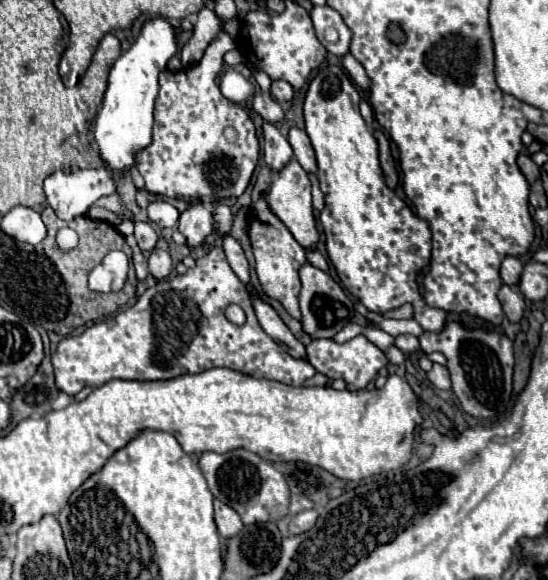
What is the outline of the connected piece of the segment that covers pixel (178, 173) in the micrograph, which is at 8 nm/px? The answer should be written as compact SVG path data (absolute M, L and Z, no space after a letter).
M221 30L209 42L197 66L183 68L179 72L169 72L169 70L161 72L159 98L155 102L153 144L139 154L139 162L137 162L137 170L145 180L147 192L157 196L187 200L187 202L219 202L231 196L241 196L245 192L260 154L255 126L249 114L241 106L229 102L217 86L217 78L225 64L223 56L235 48L237 48L237 38Z

